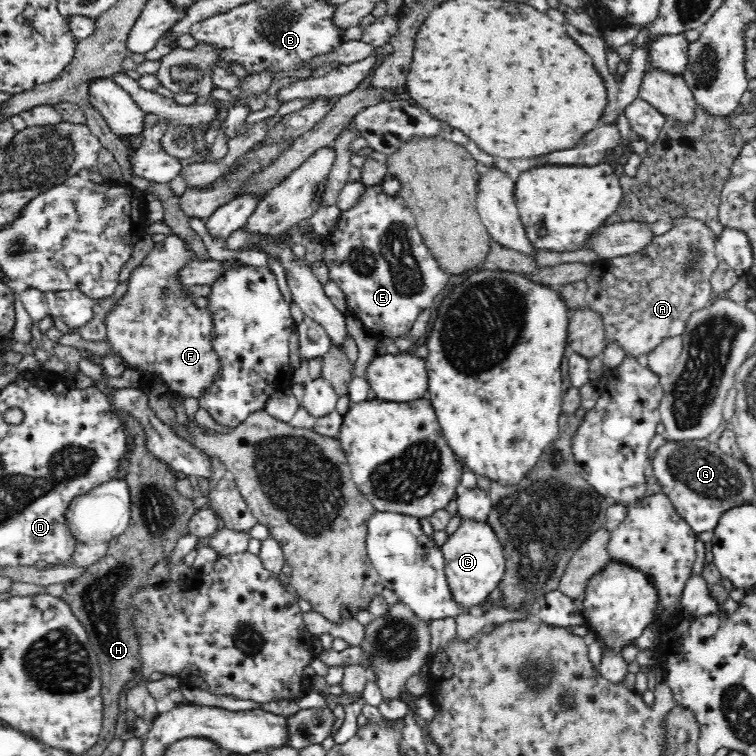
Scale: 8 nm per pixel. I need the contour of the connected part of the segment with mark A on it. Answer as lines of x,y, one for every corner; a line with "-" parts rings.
678,219
670,221
673,224
672,228
662,236
657,237
650,247
647,247
645,250
634,255
615,256
607,259
600,258
595,264
592,264
592,268
584,280
587,284
587,291
585,292
586,308
596,313
596,315
602,319
605,332
603,340
604,347
616,344
618,348
622,348
622,350
624,350
625,356
629,356
629,358
636,359
640,358
640,356
646,356
646,354
652,352
665,338
670,336
681,336
685,329
686,320
690,318
690,314
692,314
694,310
700,310
700,308
704,308
706,304
710,304
710,294
712,290
711,276
714,269
719,265
719,261
716,258
717,238
712,235
712,232
708,231
706,223
699,220

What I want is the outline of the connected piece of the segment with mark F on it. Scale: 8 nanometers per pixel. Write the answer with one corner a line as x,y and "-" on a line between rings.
168,235
162,243
156,244
150,254
131,272
126,292
121,299
116,300
105,318
106,338
110,339
110,344
122,358
124,366
140,370
145,377
149,374
160,374
170,389
176,392
176,396
182,395
184,398
197,398
202,394
211,383
211,376
217,371
217,356
209,343
211,326
214,325
204,310
195,305
194,296
185,298
181,294
186,286
181,286
175,278
177,270
183,267
188,259
196,259
193,257
178,237

